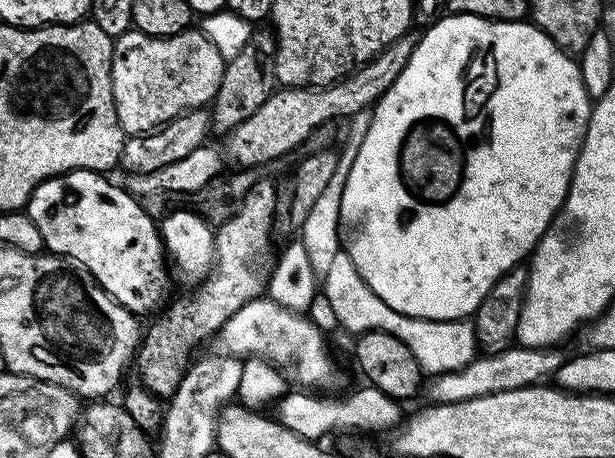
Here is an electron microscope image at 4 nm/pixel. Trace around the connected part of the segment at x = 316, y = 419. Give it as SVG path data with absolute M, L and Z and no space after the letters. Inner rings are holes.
M364 385L364 388L344 399L324 399L312 397L310 395L313 394L304 391L293 392L292 394L291 392L285 394L279 400L276 415L284 427L290 428L292 432L298 433L304 439L318 441L326 433L340 429L386 431L391 428L390 430L393 430L401 422L399 409L401 406L371 385Z

